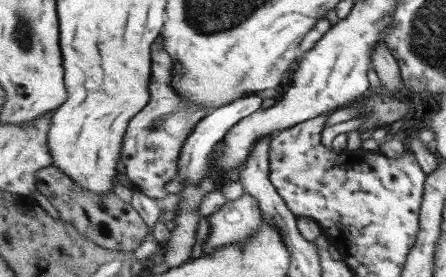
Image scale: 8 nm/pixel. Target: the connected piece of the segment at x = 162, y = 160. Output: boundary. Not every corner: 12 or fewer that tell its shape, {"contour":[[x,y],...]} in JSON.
{"contour":[[163,36],[149,104],[130,121],[125,181],[170,194],[181,150],[212,112],[181,97]]}

